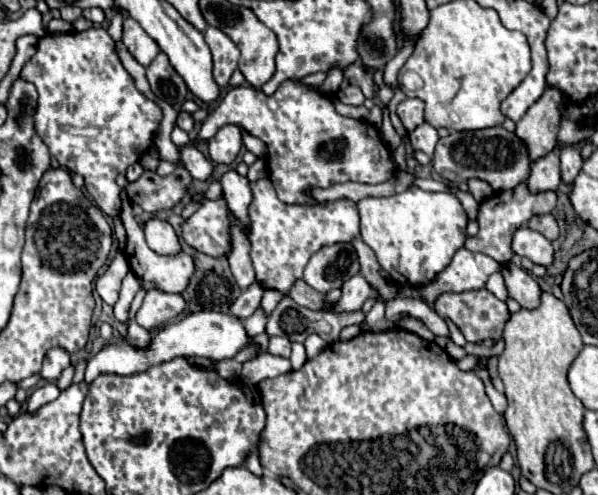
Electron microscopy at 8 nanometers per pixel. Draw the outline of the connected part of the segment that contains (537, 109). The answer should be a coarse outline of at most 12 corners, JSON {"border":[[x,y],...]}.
{"border":[[546,88],[516,136],[536,162],[556,146],[562,94]]}

